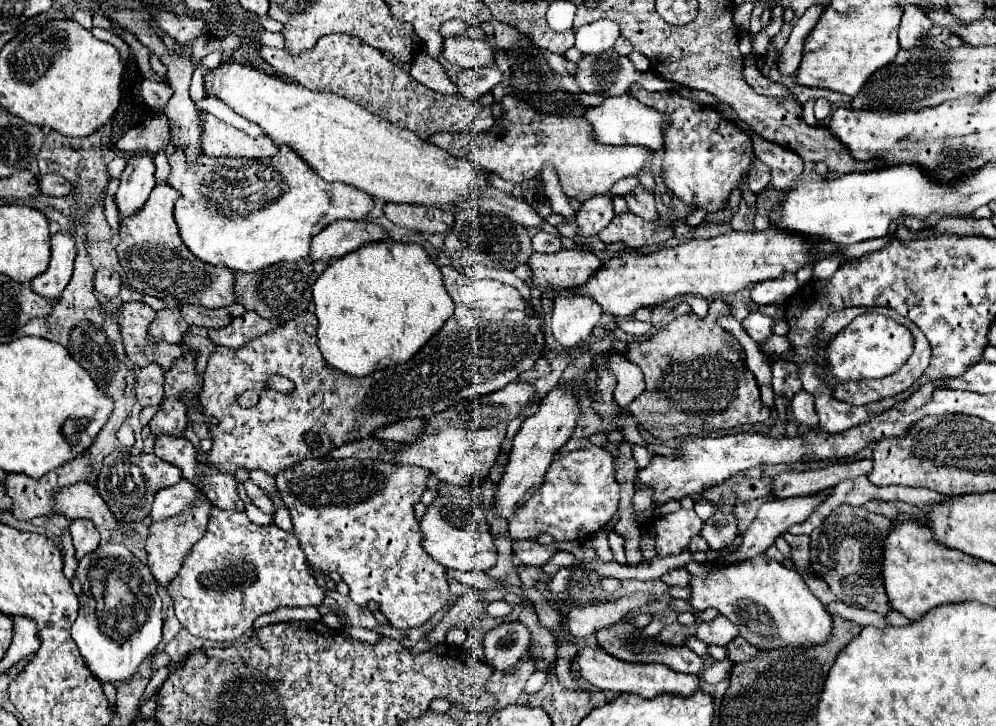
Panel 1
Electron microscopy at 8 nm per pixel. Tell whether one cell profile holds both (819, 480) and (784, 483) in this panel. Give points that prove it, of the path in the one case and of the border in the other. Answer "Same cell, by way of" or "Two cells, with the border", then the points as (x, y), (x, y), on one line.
Same cell, by way of (800, 480)

